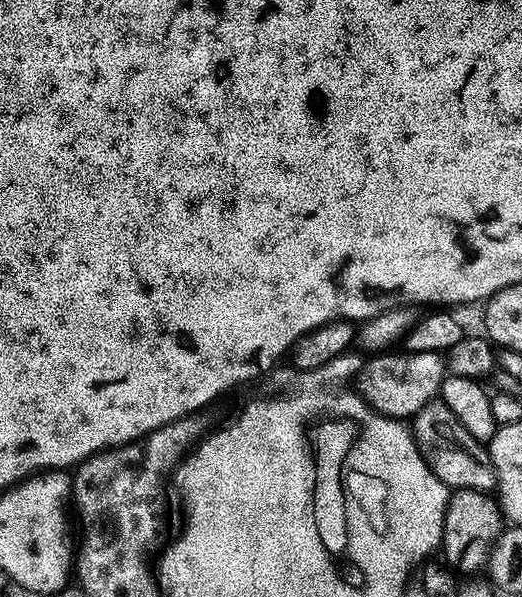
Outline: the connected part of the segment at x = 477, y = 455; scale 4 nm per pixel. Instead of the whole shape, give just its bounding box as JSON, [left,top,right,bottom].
[410,401,496,492]

